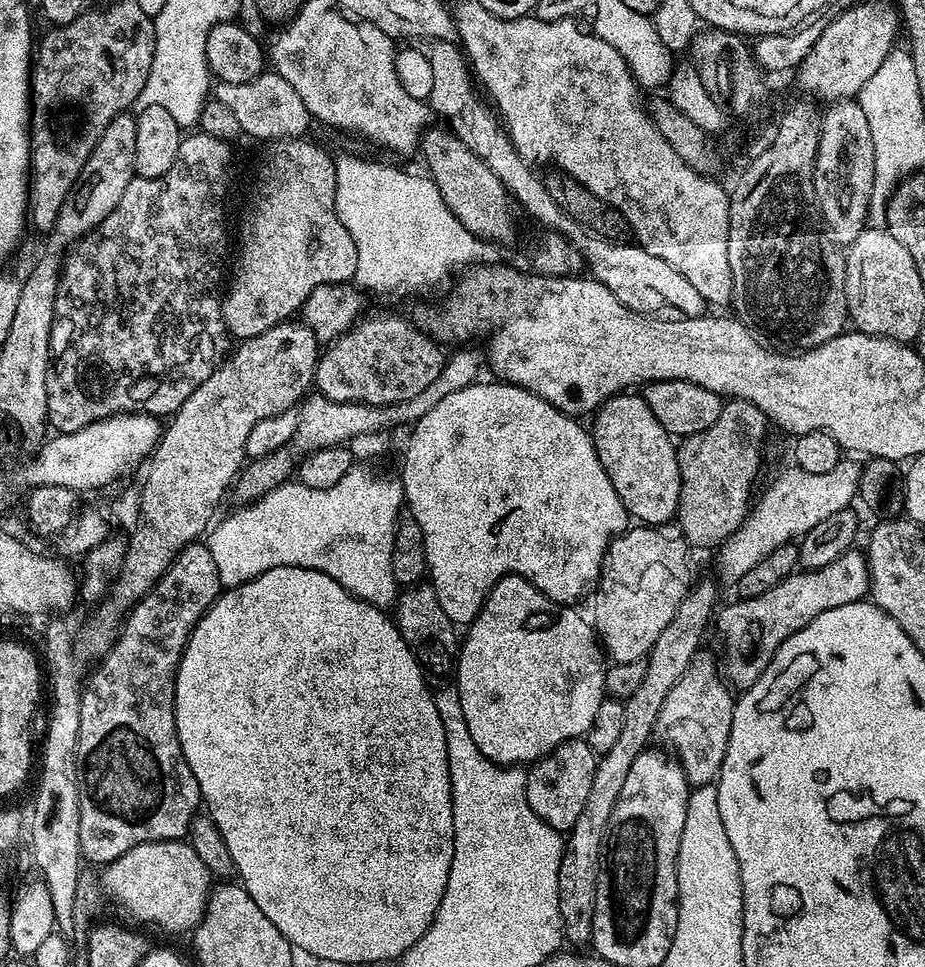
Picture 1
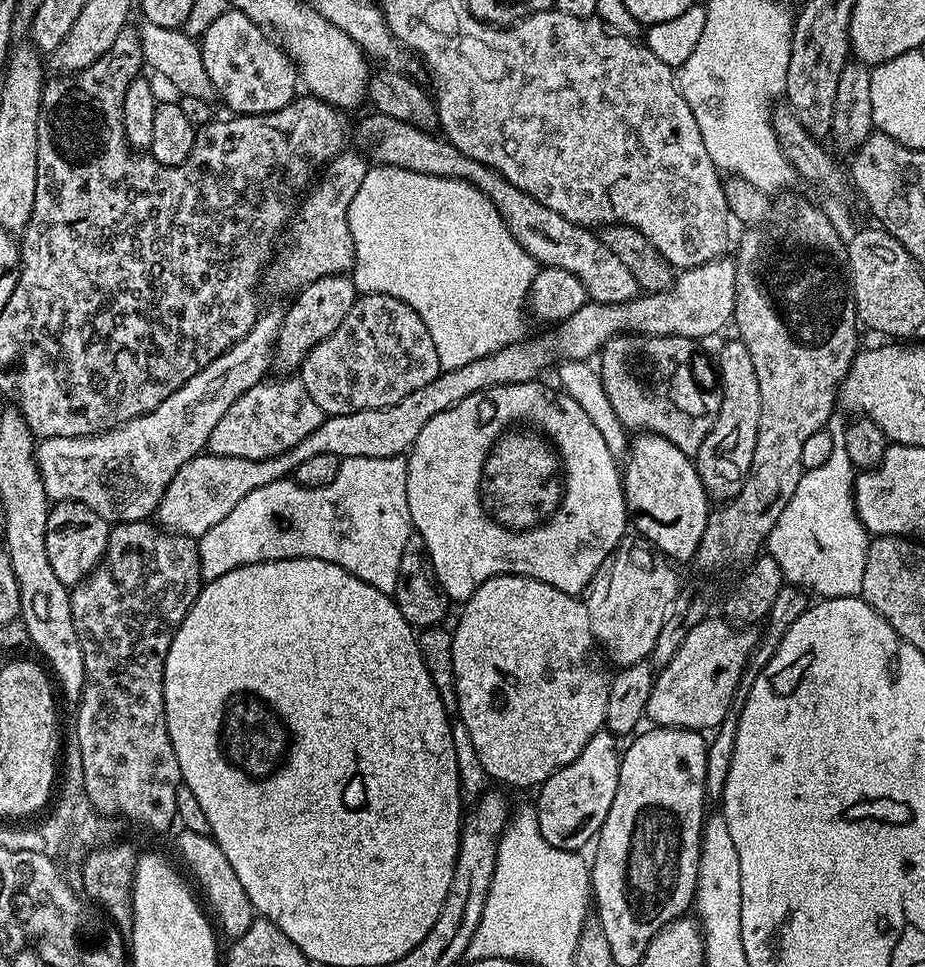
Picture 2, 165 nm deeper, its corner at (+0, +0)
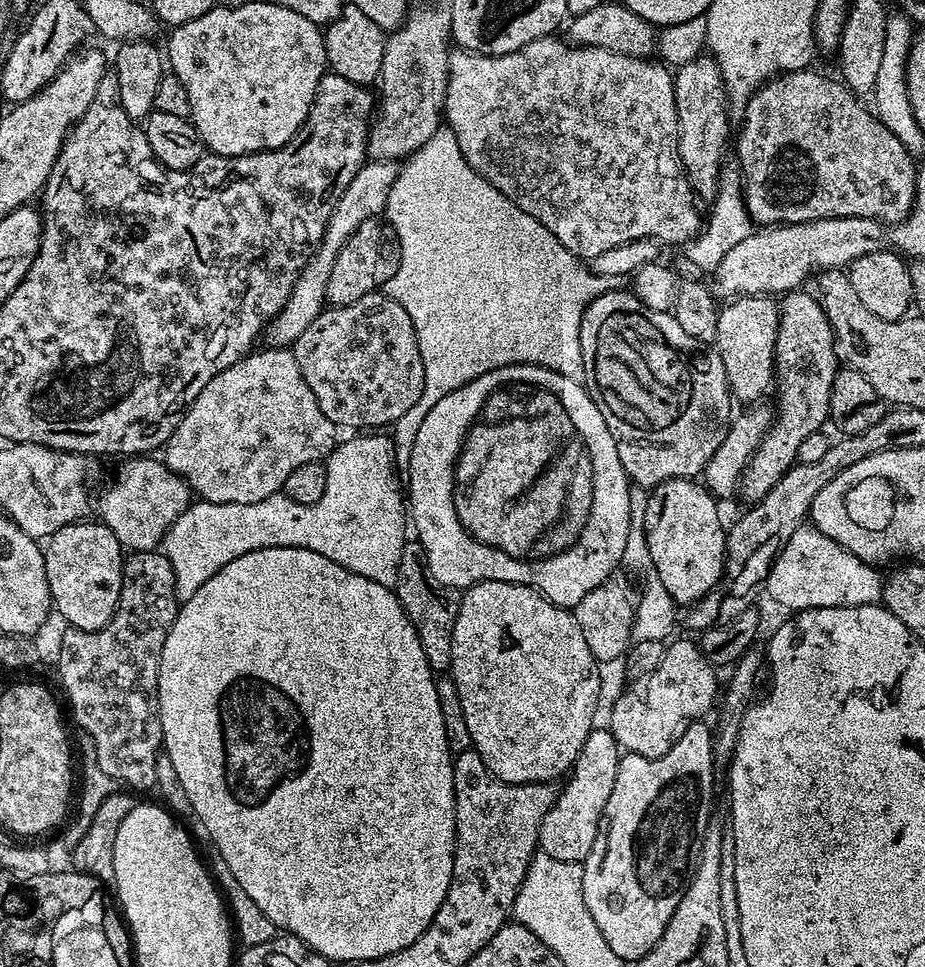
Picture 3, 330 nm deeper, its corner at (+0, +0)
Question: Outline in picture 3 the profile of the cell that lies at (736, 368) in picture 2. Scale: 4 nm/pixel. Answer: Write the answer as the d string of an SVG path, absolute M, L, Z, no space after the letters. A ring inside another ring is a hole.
M768 294L738 296L725 304L728 305L720 308L714 348L720 353L722 366L726 370L728 391L737 401L756 402L774 384L776 331L780 325L780 310L777 301Z

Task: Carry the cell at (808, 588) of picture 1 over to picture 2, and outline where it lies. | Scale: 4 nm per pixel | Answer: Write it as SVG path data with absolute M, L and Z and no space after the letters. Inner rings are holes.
M706 618L686 634L678 654L655 673L646 713L653 725L662 728L715 730L733 711L732 699L740 688L744 667L756 649L757 633L748 626L737 626L723 618Z

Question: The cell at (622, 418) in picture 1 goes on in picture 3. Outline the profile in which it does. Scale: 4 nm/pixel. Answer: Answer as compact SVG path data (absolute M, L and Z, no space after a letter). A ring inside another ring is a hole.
M692 478L683 480L667 480L661 484L657 484L655 488L647 493L646 499L642 504L642 515L644 517L644 525L646 526L646 546L650 546L650 558L654 558L654 567L658 569L658 578L662 578L662 586L666 586L666 590L670 590L670 598L674 598L677 605L691 606L696 601L711 590L715 584L719 584L724 574L724 537L726 535L726 524L720 521L720 508L717 497L713 496L703 483L697 482Z

